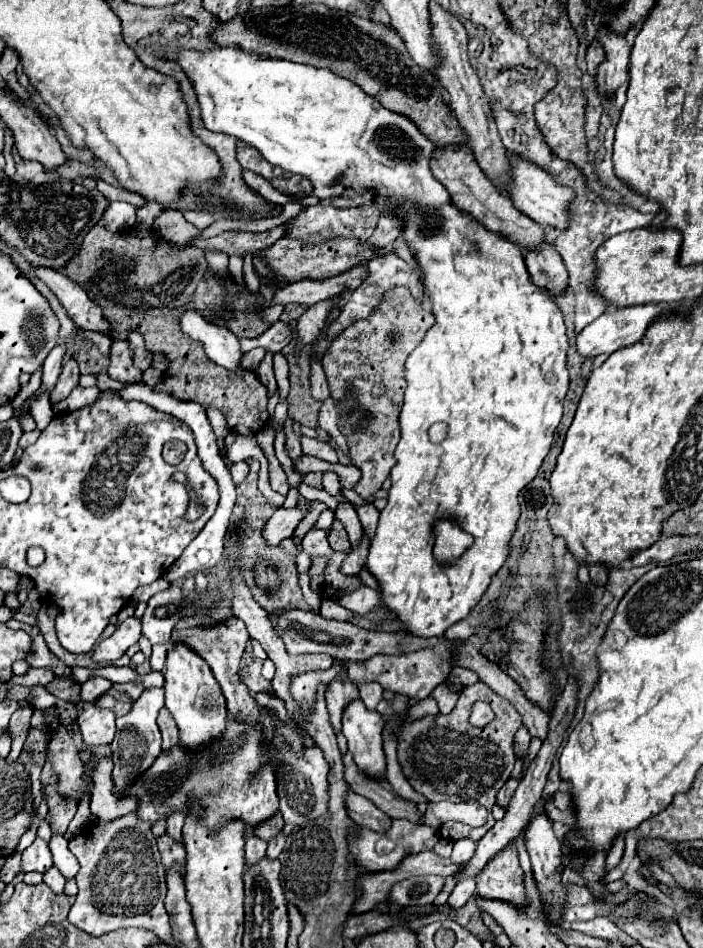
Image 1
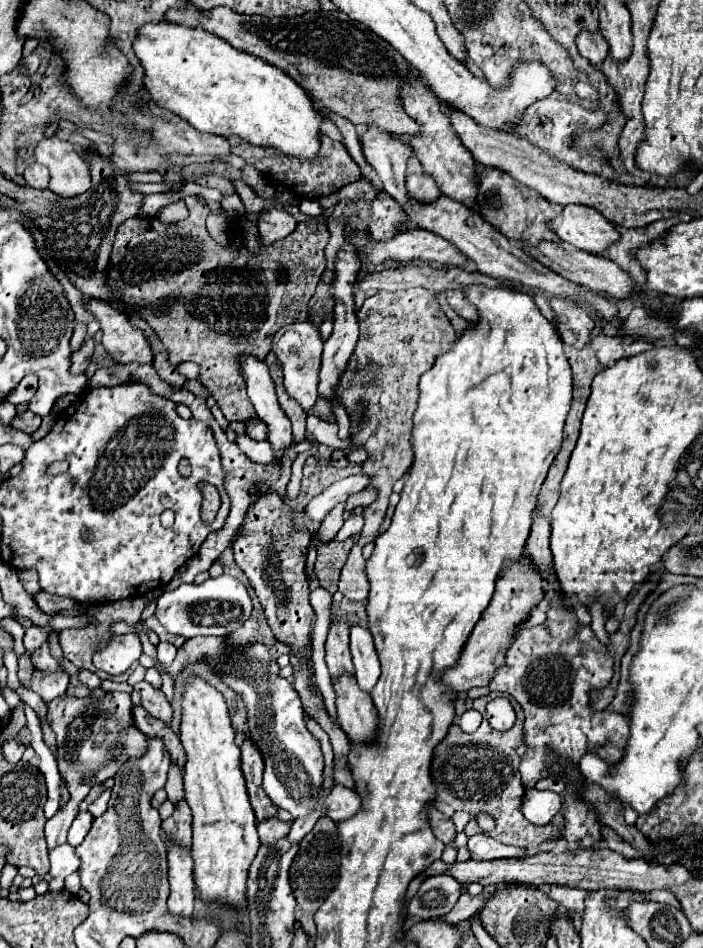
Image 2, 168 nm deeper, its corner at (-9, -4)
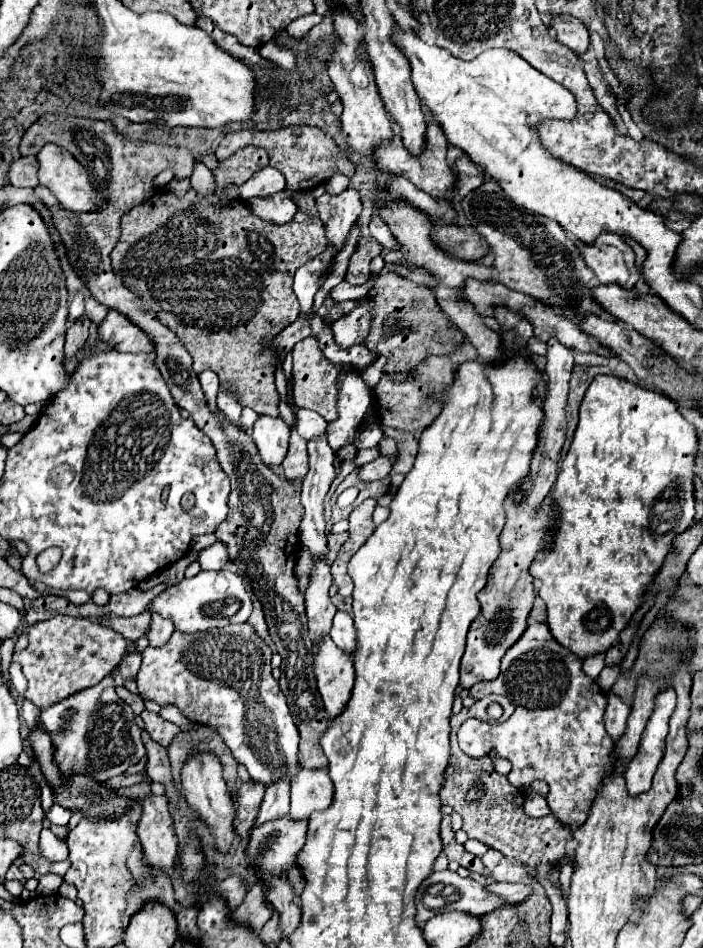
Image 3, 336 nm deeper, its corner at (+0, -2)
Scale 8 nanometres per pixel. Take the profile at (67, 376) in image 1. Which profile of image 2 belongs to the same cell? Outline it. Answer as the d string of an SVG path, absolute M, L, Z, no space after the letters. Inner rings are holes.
M86 339L86 343L72 355L72 365L70 365L70 373L74 375L80 375L86 371L88 363L90 363L90 357L92 357L92 351L94 351L94 341L92 339Z

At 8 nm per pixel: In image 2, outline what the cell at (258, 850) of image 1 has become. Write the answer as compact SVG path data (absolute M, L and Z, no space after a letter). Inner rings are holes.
M272 817L272 819L266 819L262 823L258 823L258 837L260 837L260 843L276 843L278 839L286 837L290 825L288 823L282 823L278 817Z

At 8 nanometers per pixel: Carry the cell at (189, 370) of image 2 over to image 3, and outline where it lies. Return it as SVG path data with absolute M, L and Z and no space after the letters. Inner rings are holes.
M207 369L207 371L203 371L198 378L199 381L201 381L201 387L203 387L205 395L207 395L207 399L209 399L209 405L211 405L211 409L215 411L215 409L217 409L215 397L217 397L217 389L219 389L219 377L217 377L217 373Z

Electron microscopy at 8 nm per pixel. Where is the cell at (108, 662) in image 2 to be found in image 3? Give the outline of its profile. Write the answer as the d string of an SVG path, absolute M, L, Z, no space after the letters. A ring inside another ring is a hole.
M57 615L29 625L29 647L13 655L13 661L21 665L29 683L23 697L45 709L47 705L55 705L81 689L97 685L123 659L125 651L127 641L117 631L89 619Z

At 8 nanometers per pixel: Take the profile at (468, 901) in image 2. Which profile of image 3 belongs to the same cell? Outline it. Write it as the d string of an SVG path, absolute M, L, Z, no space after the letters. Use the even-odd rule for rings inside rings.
M493 883L487 889L497 893L499 897L503 897L509 903L521 903L533 893L533 887L531 885L523 885L523 883Z

